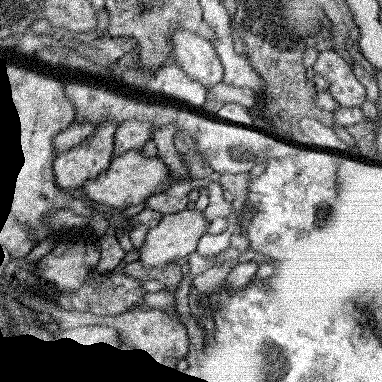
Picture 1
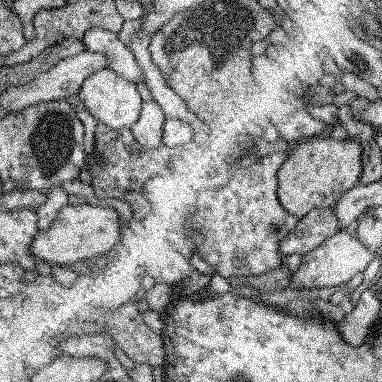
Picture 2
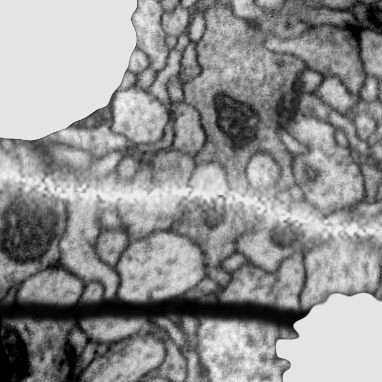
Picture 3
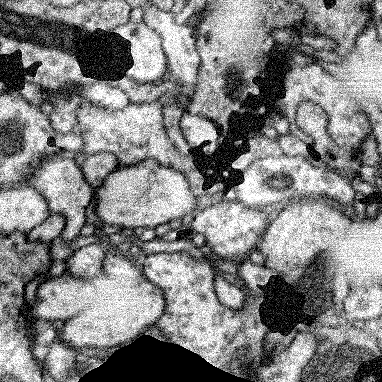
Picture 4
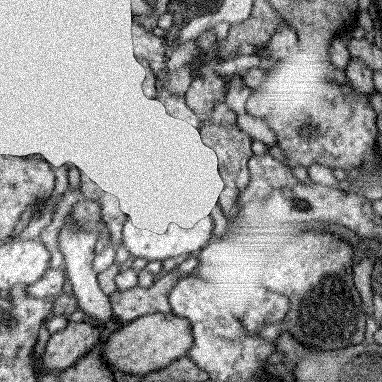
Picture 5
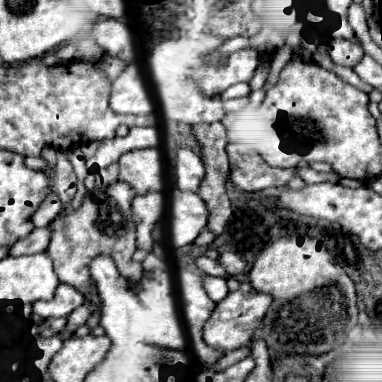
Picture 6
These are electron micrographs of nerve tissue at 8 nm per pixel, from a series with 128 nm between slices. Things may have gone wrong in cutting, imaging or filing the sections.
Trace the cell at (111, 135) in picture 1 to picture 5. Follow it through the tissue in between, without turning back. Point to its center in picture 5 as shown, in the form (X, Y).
(24, 261)

